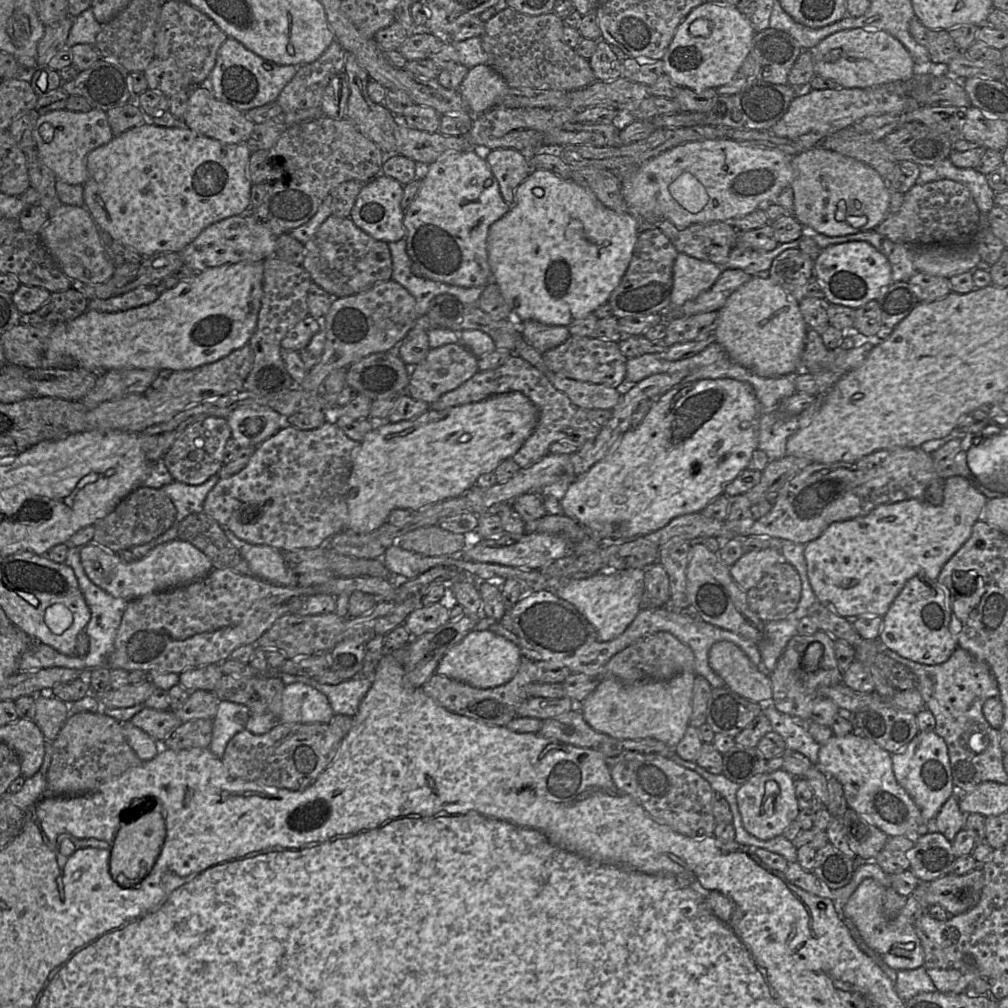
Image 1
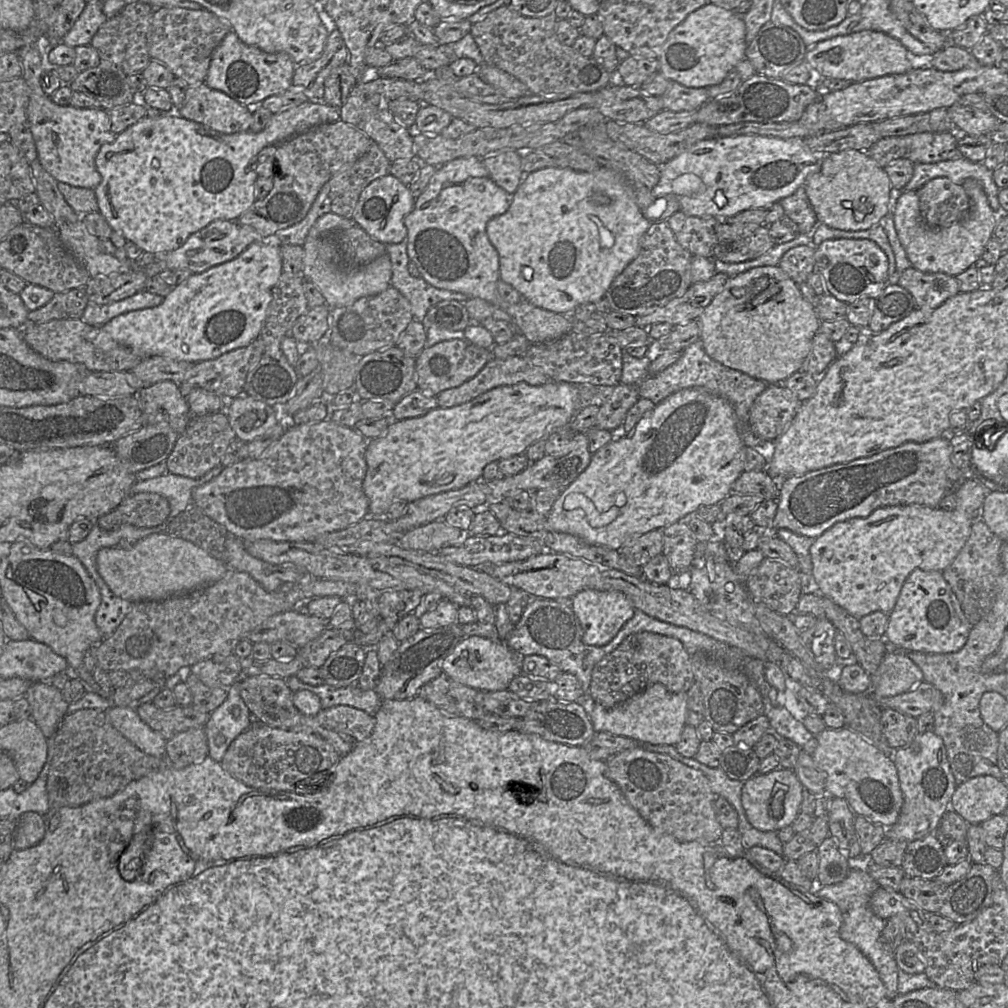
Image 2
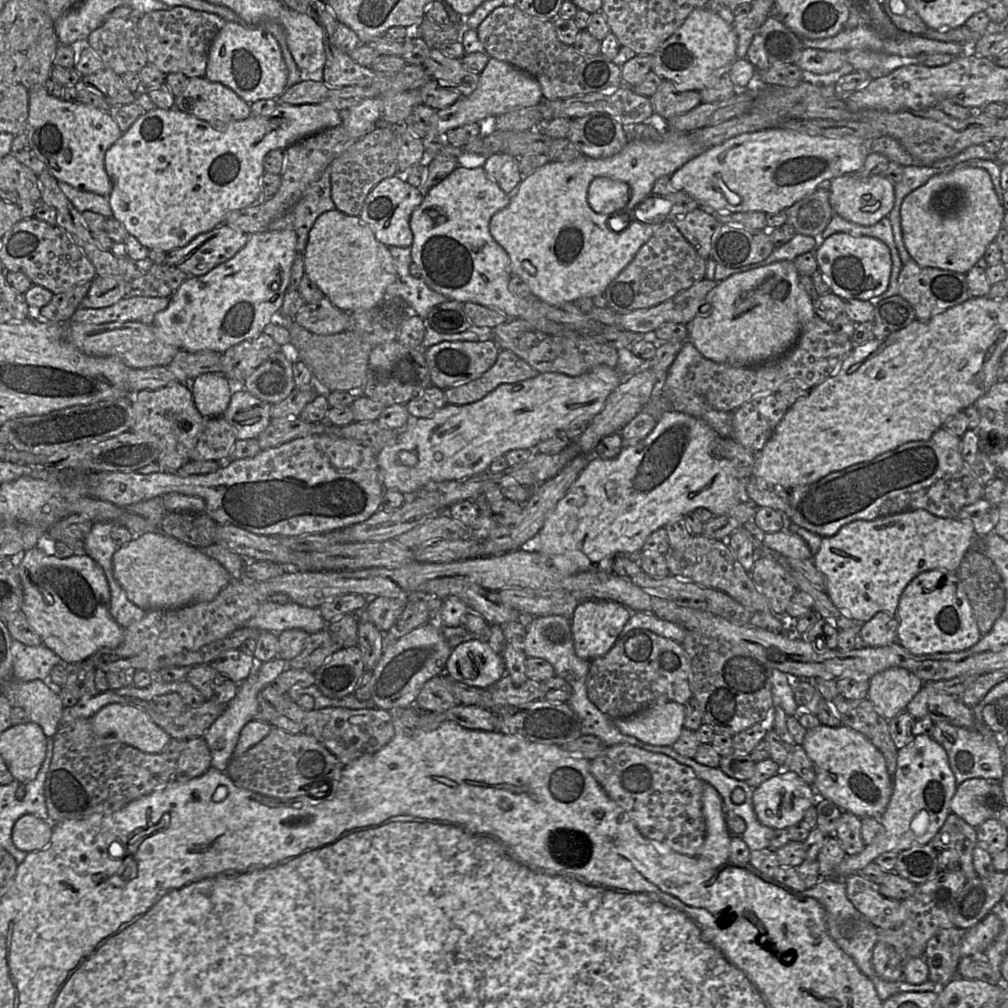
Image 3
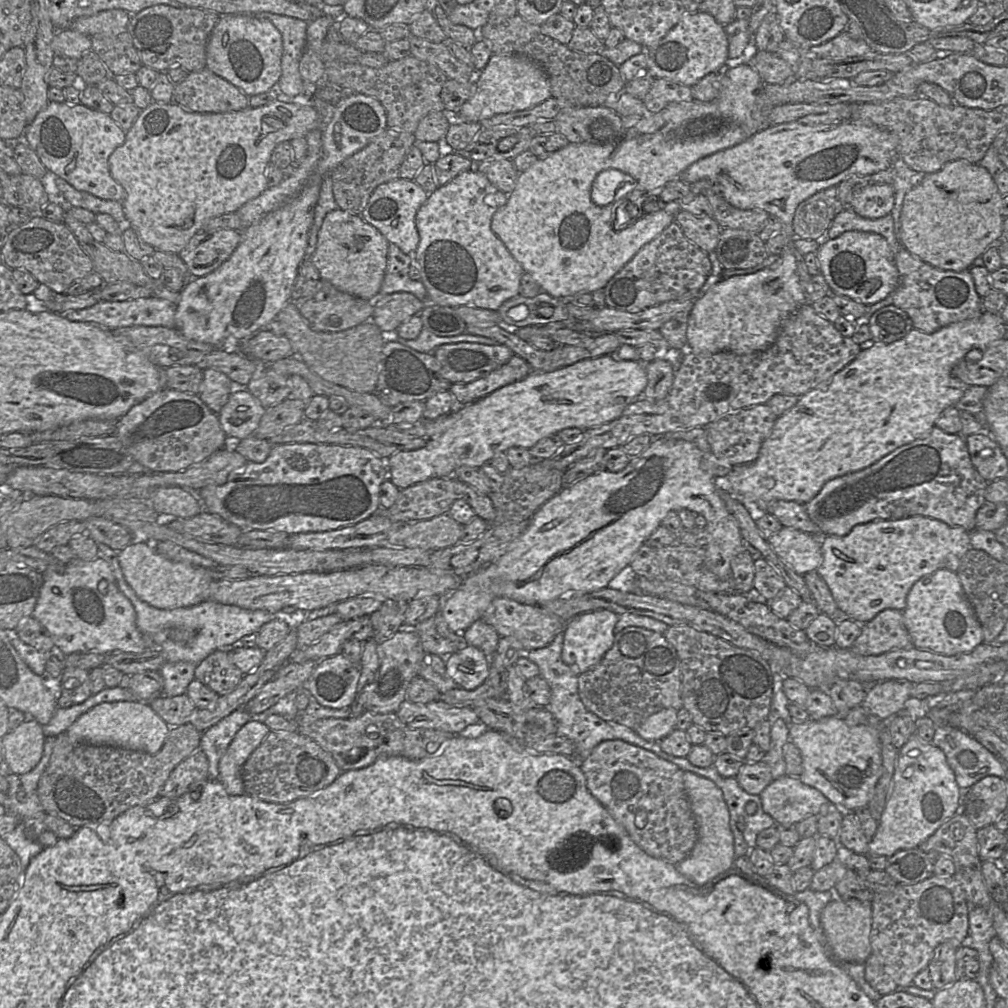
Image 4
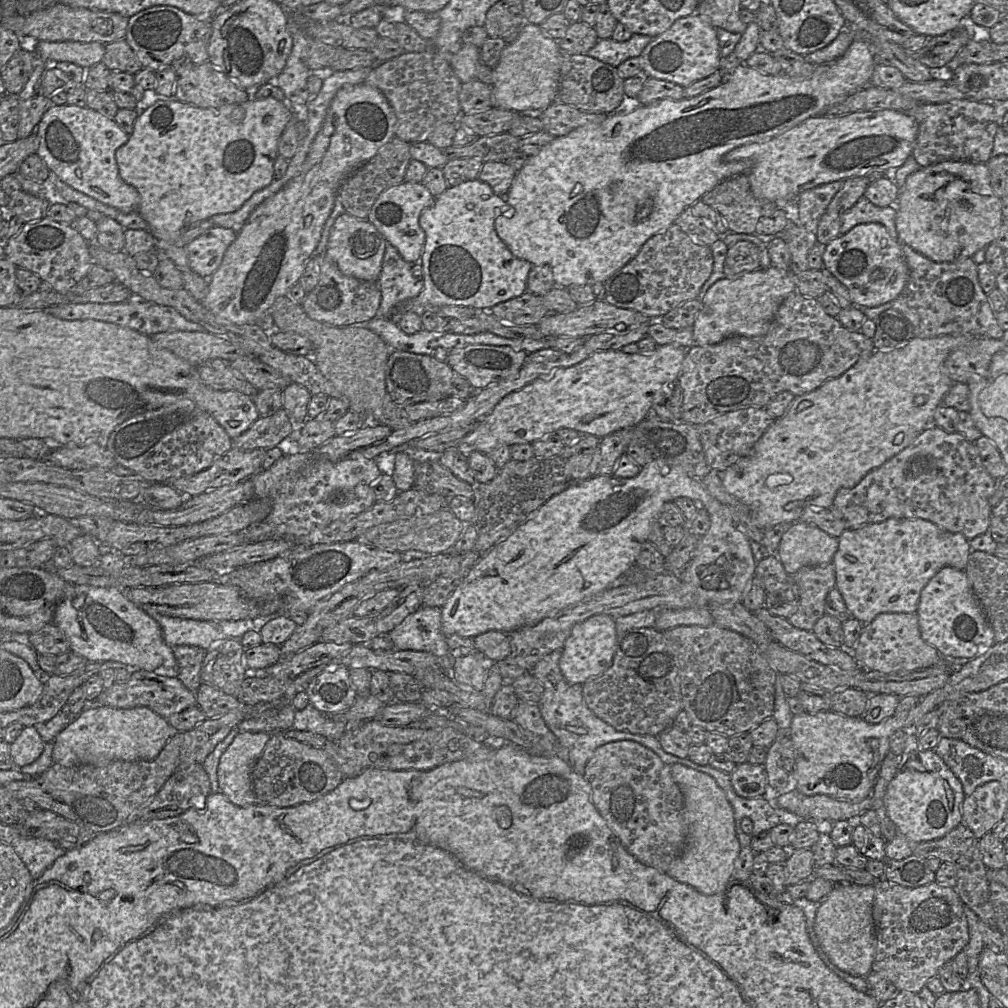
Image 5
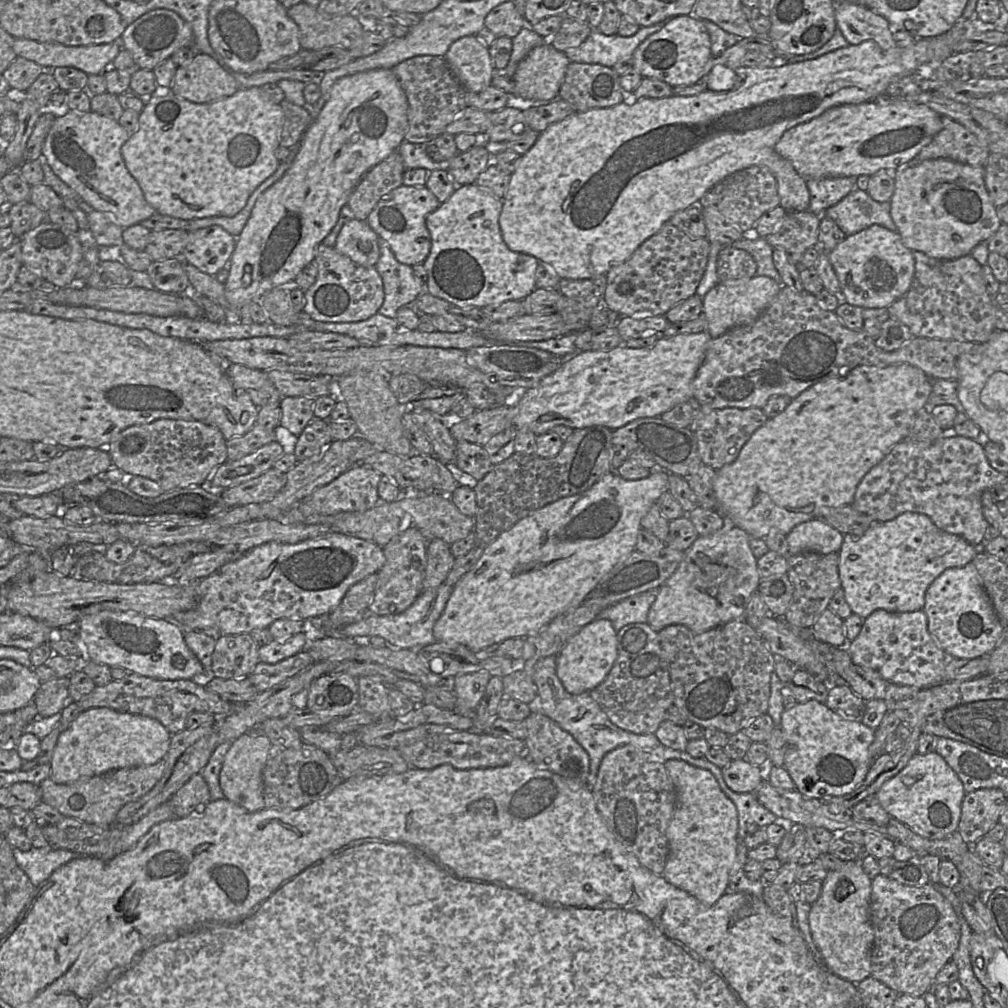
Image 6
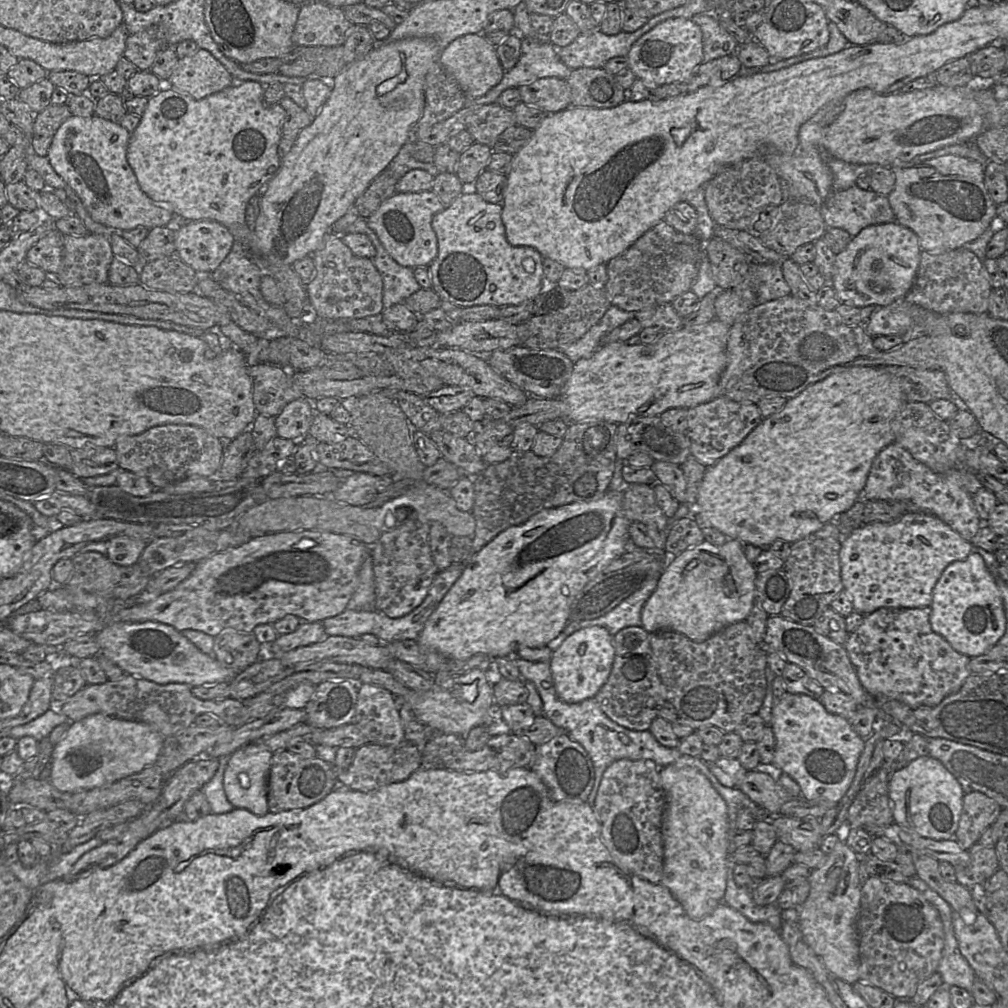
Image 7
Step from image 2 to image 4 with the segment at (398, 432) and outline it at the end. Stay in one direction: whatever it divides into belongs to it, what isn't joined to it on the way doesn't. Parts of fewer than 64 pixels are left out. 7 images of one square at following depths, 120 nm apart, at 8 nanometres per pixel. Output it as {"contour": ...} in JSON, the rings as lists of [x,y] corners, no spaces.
{"contour":[[[603,355],[596,359],[585,359],[579,362],[576,362],[572,365],[559,368],[552,372],[531,372],[524,379],[508,384],[491,394],[485,396],[482,399],[479,399],[469,405],[461,406],[456,404],[456,407],[450,413],[444,415],[445,421],[445,430],[437,435],[432,436],[422,448],[409,451],[401,451],[393,454],[385,460],[387,465],[387,478],[389,478],[395,486],[400,490],[405,489],[409,486],[412,486],[416,483],[426,481],[432,478],[442,478],[442,477],[452,477],[454,471],[460,466],[468,466],[480,468],[485,463],[489,461],[497,454],[506,452],[512,447],[522,447],[526,449],[532,448],[539,440],[547,438],[548,436],[554,435],[566,428],[579,428],[583,431],[590,428],[600,426],[602,424],[611,422],[619,418],[624,409],[635,403],[637,400],[645,400],[643,391],[647,385],[647,372],[646,367],[639,361],[617,361],[614,360],[610,355]]]}

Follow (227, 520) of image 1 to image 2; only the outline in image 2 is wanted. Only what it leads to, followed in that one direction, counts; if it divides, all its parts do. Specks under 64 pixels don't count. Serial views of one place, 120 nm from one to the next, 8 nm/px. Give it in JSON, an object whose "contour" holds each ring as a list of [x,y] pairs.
{"contour":[[[325,419],[314,424],[292,425],[290,423],[285,433],[277,441],[269,445],[258,458],[241,459],[236,463],[224,467],[217,477],[194,488],[192,491],[192,499],[194,504],[201,509],[205,515],[221,524],[227,530],[227,533],[231,533],[245,542],[253,542],[256,540],[314,542],[323,534],[343,530],[358,523],[369,515],[369,500],[362,486],[367,471],[367,464],[365,461],[367,443],[367,439],[354,428],[336,424],[330,419]]]}

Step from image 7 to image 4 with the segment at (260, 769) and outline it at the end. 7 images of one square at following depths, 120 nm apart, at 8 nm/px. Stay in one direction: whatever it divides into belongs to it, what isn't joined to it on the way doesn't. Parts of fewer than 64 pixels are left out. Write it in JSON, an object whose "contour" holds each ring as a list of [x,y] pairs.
{"contour":[[[250,720],[235,734],[219,761],[218,780],[232,796],[245,794],[242,768],[271,730],[262,722]]]}

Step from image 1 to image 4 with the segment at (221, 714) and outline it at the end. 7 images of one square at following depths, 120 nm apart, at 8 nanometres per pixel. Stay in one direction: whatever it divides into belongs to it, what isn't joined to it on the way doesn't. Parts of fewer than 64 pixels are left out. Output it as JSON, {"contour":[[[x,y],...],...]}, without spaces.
{"contour":[[[241,707],[202,733],[200,749],[208,760],[210,780],[218,780],[221,757],[226,752],[235,734],[251,720],[251,717],[252,715],[244,707]]]}

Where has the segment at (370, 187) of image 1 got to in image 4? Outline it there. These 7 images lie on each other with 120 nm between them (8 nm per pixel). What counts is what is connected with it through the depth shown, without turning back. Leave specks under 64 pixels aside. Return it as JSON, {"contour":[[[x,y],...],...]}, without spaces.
{"contour":[[[397,178],[376,187],[361,217],[374,226],[389,243],[397,245],[402,252],[413,256],[419,244],[415,218],[419,208],[426,202],[428,195],[414,180]]]}

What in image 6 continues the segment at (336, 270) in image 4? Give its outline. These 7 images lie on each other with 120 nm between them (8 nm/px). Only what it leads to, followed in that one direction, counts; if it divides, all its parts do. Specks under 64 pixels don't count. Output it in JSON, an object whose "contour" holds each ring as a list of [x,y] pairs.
{"contour":[[[353,218],[341,228],[334,248],[358,265],[375,267],[380,257],[378,240],[367,221]]]}

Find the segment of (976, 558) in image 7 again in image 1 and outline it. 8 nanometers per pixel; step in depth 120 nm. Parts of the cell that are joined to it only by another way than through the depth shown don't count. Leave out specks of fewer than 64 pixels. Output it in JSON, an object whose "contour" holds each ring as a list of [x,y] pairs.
{"contour":[[[923,574],[909,579],[883,616],[878,639],[901,657],[925,665],[941,664],[957,648],[957,635],[949,631],[949,592]]]}

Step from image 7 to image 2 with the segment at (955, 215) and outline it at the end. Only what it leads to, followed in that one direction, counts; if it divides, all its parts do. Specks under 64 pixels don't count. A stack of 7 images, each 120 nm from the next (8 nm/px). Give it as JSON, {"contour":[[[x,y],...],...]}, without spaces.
{"contour":[[[968,178],[962,186],[970,199],[969,213],[961,221],[945,228],[932,229],[923,223],[916,191],[905,191],[897,199],[894,212],[895,228],[912,266],[917,270],[955,277],[982,258],[986,244],[993,237],[998,214],[990,207],[980,181]]]}

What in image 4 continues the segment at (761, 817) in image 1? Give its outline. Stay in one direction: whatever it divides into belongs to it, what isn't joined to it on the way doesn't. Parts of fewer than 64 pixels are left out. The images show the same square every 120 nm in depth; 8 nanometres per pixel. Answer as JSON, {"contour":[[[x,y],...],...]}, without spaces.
{"contour":[[[787,774],[773,780],[759,796],[764,812],[769,814],[776,824],[797,824],[809,816],[825,812],[831,803],[819,790],[804,784],[799,777]]]}

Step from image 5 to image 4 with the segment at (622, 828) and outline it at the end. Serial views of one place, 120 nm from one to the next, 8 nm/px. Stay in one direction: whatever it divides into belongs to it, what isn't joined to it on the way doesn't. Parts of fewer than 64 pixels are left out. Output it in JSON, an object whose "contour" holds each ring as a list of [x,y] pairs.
{"contour":[[[617,739],[601,742],[587,758],[576,761],[580,763],[590,793],[645,853],[674,865],[690,854],[697,841],[697,827],[684,787],[682,769],[652,751]]]}

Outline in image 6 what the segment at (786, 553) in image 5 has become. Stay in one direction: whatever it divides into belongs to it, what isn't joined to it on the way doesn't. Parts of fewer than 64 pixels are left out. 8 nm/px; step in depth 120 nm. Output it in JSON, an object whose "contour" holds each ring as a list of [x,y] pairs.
{"contour":[[[812,519],[796,525],[787,535],[788,555],[803,551],[820,554],[839,552],[843,534],[823,519]]]}

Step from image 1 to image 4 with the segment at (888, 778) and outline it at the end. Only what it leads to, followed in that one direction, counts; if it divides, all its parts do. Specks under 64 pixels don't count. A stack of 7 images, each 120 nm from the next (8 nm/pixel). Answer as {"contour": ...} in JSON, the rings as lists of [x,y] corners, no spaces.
{"contour":[[[834,715],[818,721],[812,719],[802,723],[794,721],[789,725],[789,738],[802,756],[803,772],[799,779],[804,784],[819,790],[832,804],[845,812],[867,807],[881,775],[881,746],[875,728],[867,725],[849,725],[843,718]]]}

